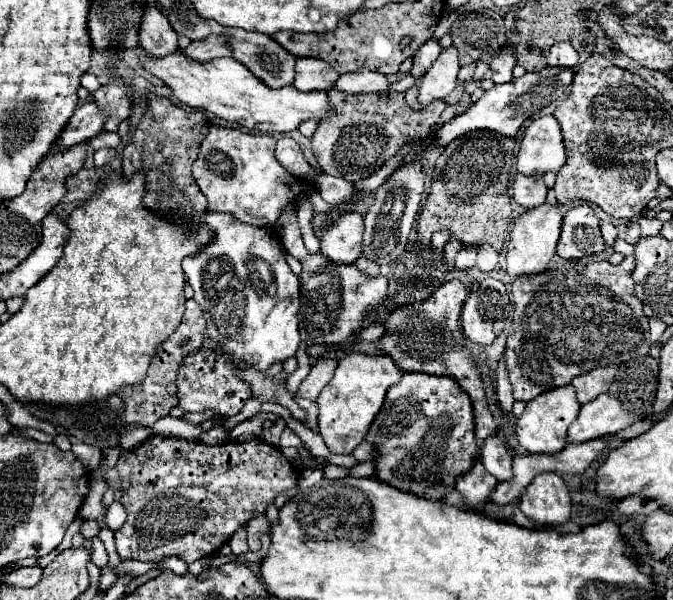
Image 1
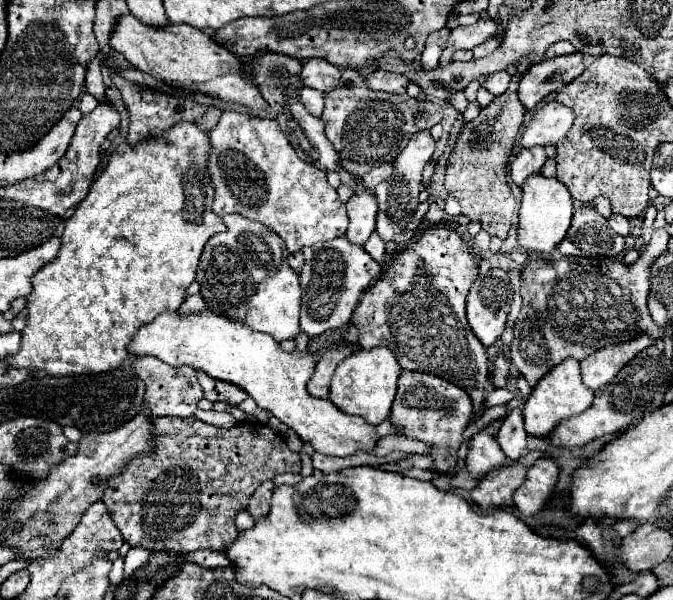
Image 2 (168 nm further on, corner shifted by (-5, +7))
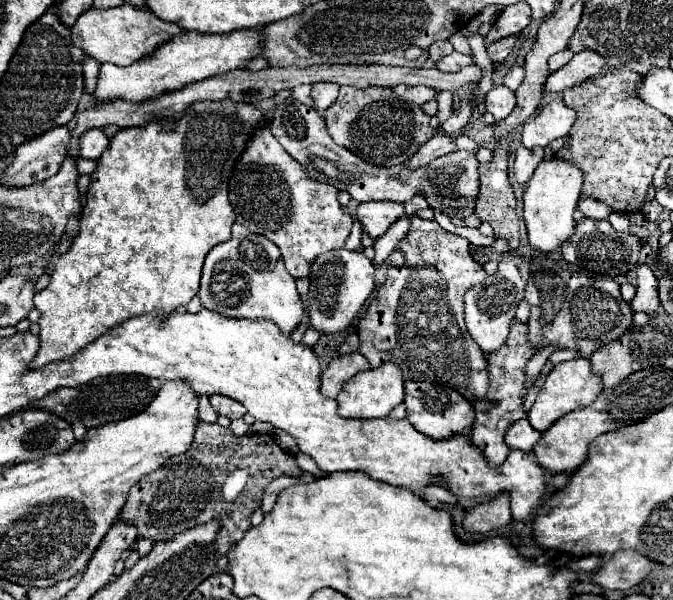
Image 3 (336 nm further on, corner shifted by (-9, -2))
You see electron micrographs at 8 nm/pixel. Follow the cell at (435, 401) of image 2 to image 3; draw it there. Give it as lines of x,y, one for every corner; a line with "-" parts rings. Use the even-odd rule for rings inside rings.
405,382
405,406
407,406
407,420
425,436
435,440
451,438
457,434
471,434
471,424
475,420
475,412
469,400
465,400
459,392
449,386
437,386
433,382

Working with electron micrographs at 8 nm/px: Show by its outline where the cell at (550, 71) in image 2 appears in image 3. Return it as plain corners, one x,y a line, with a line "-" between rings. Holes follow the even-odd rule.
583,50
583,52
575,54
569,60
569,64
565,64
557,72
549,74
549,78
545,82
545,90
547,92
563,92
567,88
573,88
575,84
597,76
603,70
603,66
605,66
603,56
599,56
593,50

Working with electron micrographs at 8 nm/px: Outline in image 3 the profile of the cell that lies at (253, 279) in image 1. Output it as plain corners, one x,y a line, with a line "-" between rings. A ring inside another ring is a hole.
237,222
233,224
231,238
207,254
199,296
207,310
229,318
269,318
287,334
305,318
305,306
295,288
295,278
285,270
279,248
265,236
253,234

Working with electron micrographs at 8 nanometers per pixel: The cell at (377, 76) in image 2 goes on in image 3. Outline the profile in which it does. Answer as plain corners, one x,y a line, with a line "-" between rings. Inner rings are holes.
399,84
393,88
397,96
403,96
407,102
413,102
413,104
419,104
423,106
425,102
431,102
437,98
437,90
435,88
429,88
429,86
405,86
405,84

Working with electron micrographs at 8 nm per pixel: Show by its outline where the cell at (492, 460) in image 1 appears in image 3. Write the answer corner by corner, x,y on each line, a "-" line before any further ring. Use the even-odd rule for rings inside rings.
517,420
507,428
505,442
509,448
519,448
523,452
531,452
541,434
529,424
529,420

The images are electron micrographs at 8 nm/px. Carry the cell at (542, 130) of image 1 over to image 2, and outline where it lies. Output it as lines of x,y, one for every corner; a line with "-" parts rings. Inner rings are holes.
551,101
533,113
521,137
521,145
525,149
531,149
535,145
541,145
541,147
557,145
571,131
573,119
575,119
575,113
571,109
567,109
557,101

